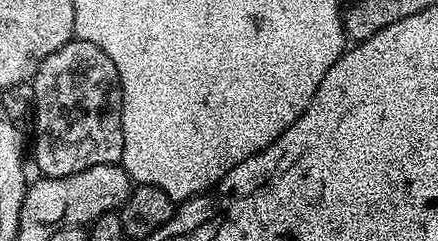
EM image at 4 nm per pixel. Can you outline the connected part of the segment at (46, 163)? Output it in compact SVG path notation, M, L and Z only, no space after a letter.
M77 38L68 41L64 46L60 46L60 50L56 50L56 54L48 54L48 58L40 62L32 87L34 90L32 159L43 177L64 178L72 174L80 174L80 170L88 170L92 166L116 164L121 161L124 150L122 83L112 58L108 58L108 54L100 50L100 46L92 46L92 42L84 42Z

